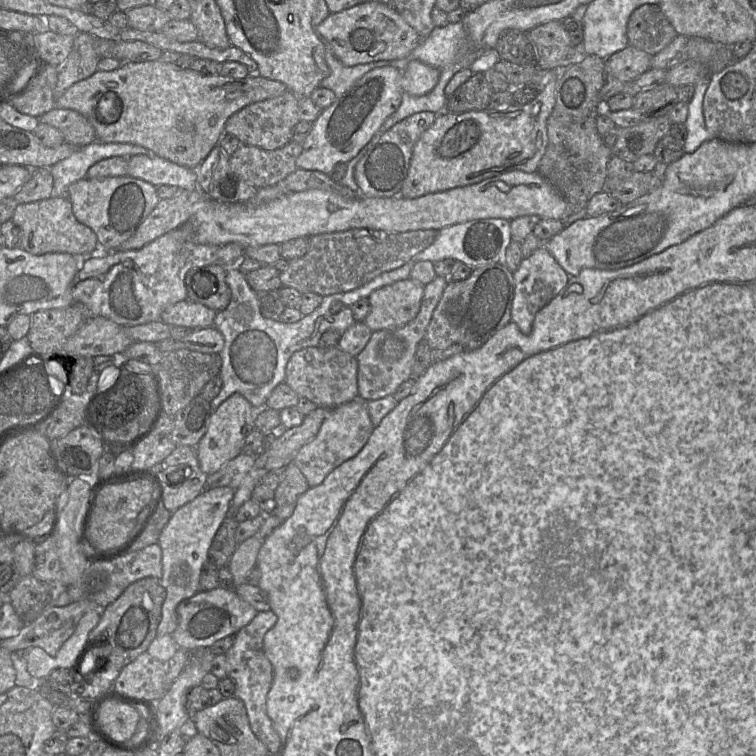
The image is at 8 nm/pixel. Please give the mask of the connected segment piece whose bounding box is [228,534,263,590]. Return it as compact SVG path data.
M257 534L238 544L229 564L235 587L245 583L245 578L256 565L263 538Z

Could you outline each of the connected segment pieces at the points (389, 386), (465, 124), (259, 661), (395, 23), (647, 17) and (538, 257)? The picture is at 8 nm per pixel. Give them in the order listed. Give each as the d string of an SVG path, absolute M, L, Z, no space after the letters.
M436 275L430 283L424 286L420 310L417 316L406 325L372 332L367 345L356 356L358 361L358 399L371 401L392 395L404 381L413 376L412 367L418 343L425 337L433 311L449 281L448 277Z
M555 78L550 79L537 97L525 105L511 105L504 110L485 109L464 113L437 114L436 120L419 138L413 148L410 166L400 196L418 198L430 193L469 186L500 174L520 170L534 173L548 146L547 121L556 102Z
M273 611L258 612L233 636L233 644L225 653L228 677L235 683L234 696L244 703L252 731L272 754L279 751L280 737L267 714L267 695L273 683L273 666L264 653L263 640L276 622L277 616Z
M365 2L339 13L330 13L316 28L329 42L337 59L347 67L382 60L406 58L422 37L393 8L381 2Z
M644 4L629 17L627 38L629 46L656 55L678 35L657 4Z
M545 245L537 249L530 257L524 258L513 274L515 289L511 321L516 323L523 333L529 333L532 330L537 312L567 286L569 274L555 260Z

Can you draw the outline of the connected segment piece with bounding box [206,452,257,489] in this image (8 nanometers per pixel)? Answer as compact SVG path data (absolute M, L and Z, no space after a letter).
M240 453L217 472L208 475L206 488L230 487L237 489L255 463L256 457Z

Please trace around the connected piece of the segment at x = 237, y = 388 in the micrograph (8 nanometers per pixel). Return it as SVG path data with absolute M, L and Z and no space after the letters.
M410 260L352 291L324 296L322 303L313 312L303 315L294 323L264 317L260 310L257 292L250 287L246 273L236 265L227 267L226 282L231 289L231 300L226 309L217 312L214 320L214 326L224 337L224 347L219 353L222 358L220 376L223 386L211 401L212 411L217 410L234 393L245 397L256 410L265 407L271 392L285 381L286 366L294 352L306 347L318 346L322 334L327 330L335 330L343 334L356 322L352 312L354 303L368 297L374 290L410 278L413 266L414 261Z

